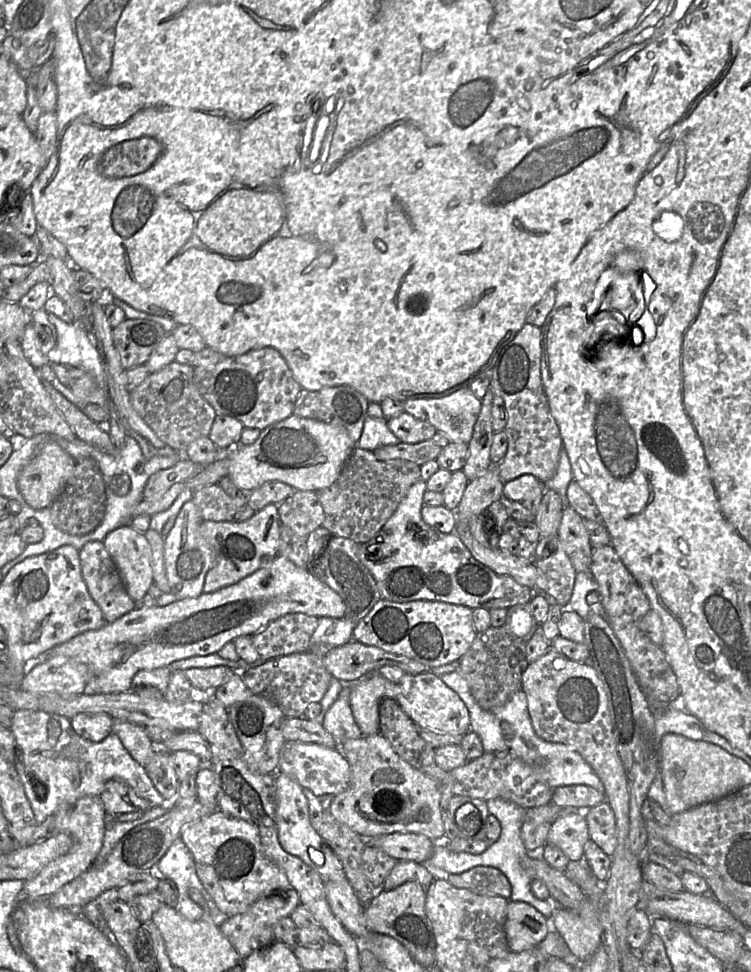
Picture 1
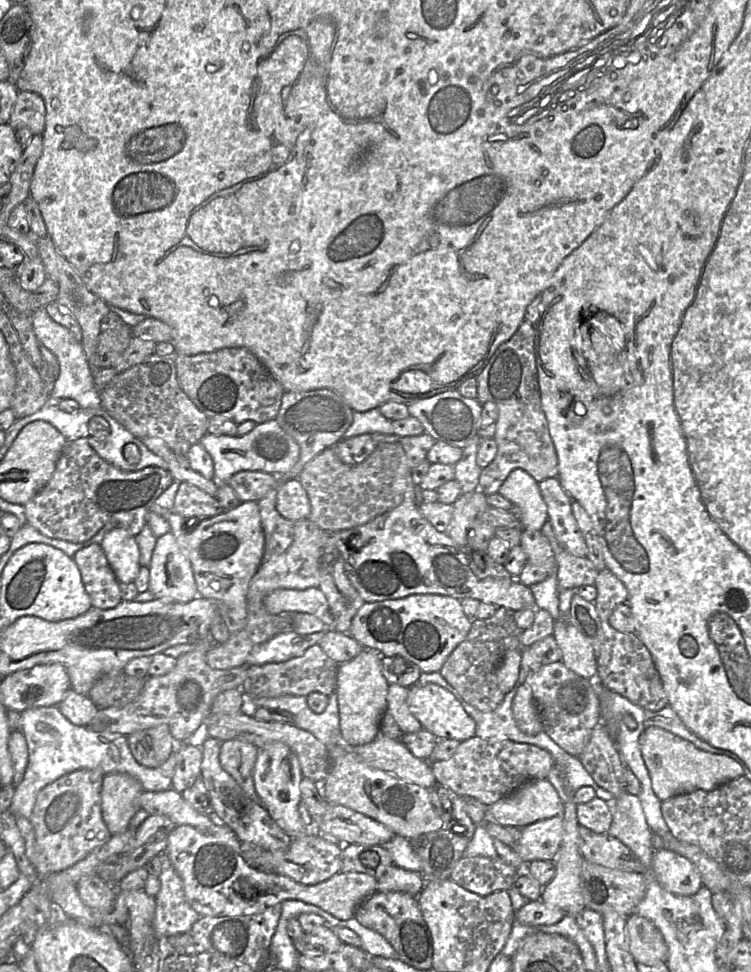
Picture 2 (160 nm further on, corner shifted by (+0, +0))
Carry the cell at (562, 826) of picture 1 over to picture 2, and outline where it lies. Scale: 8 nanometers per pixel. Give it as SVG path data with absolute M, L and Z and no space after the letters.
M563 815L543 819L522 828L518 852L525 863L554 860L563 836Z

